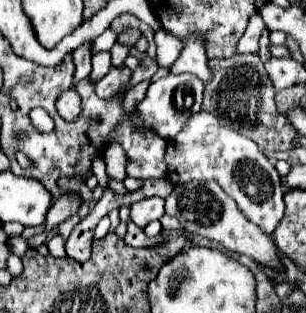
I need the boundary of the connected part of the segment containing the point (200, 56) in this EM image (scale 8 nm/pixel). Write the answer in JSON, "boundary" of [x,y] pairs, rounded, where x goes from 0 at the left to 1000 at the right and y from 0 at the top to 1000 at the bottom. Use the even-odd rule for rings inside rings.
{"boundary":[[[634,99],[595,125],[595,163],[588,163],[588,182],[562,208],[562,233],[634,233],[667,265],[693,259],[667,112]]]}

